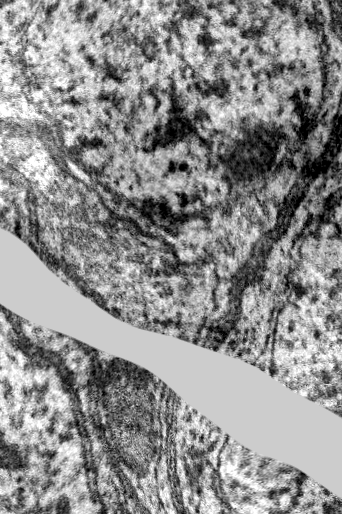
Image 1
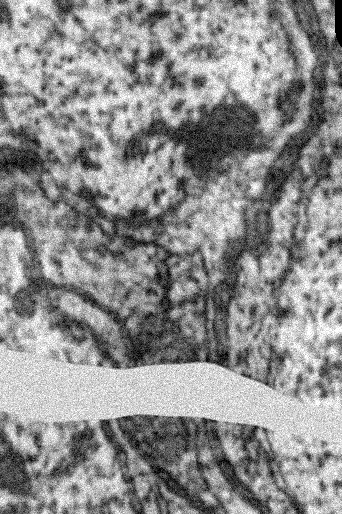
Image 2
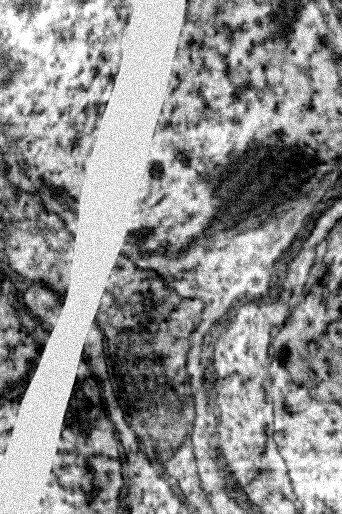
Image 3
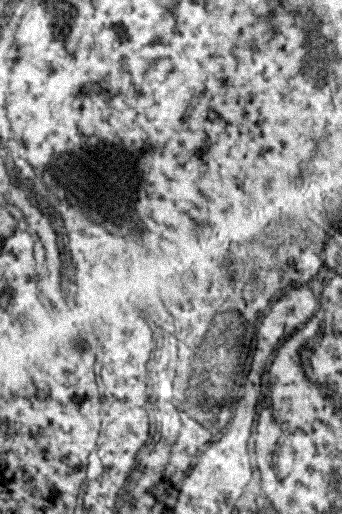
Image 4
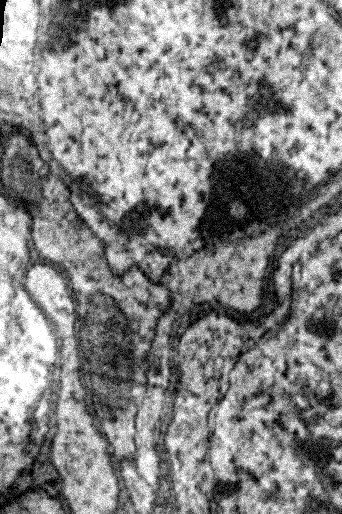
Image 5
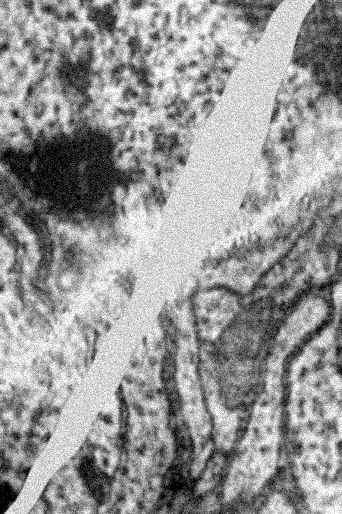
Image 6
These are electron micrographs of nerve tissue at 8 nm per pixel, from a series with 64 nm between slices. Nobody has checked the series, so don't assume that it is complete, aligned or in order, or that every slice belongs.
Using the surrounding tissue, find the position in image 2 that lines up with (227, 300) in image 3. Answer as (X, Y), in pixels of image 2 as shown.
(220, 251)

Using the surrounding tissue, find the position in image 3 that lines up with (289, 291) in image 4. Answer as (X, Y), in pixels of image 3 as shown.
(45, 287)

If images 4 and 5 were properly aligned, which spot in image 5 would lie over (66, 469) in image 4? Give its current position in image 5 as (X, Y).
(233, 491)

